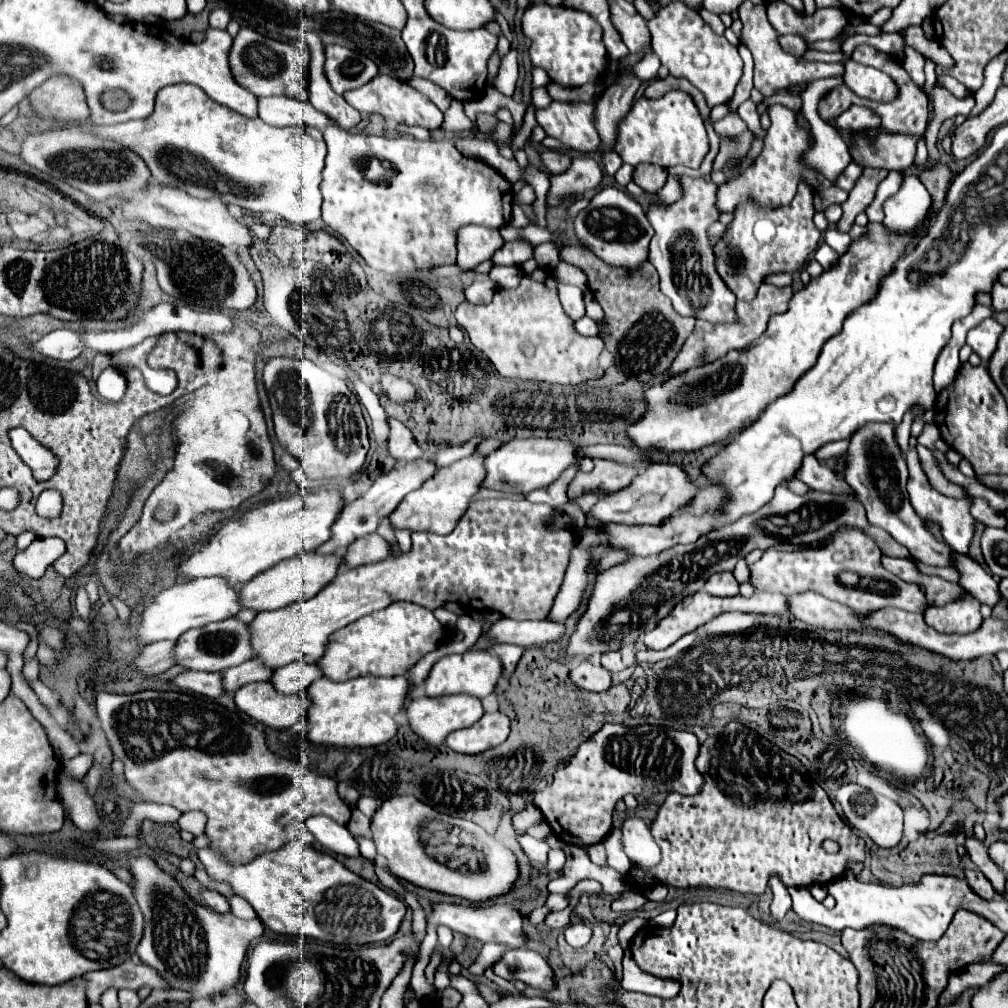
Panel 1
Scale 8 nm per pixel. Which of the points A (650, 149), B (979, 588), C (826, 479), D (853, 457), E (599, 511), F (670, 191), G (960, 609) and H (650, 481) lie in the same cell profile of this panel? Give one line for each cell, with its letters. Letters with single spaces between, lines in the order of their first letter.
A
B
C
D
E H
F
G

